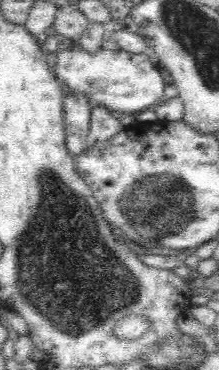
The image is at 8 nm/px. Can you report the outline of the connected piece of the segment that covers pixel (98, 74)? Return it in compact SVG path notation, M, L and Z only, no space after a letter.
M69 46L64 49L58 49L49 58L50 71L54 73L57 82L63 86L63 89L82 90L88 92L93 104L104 104L111 110L121 112L141 112L147 109L153 109L157 105L167 100L165 92L165 80L161 74L161 68L149 59L147 53L133 54L126 50L108 50L99 48L95 52L83 50L81 46Z

